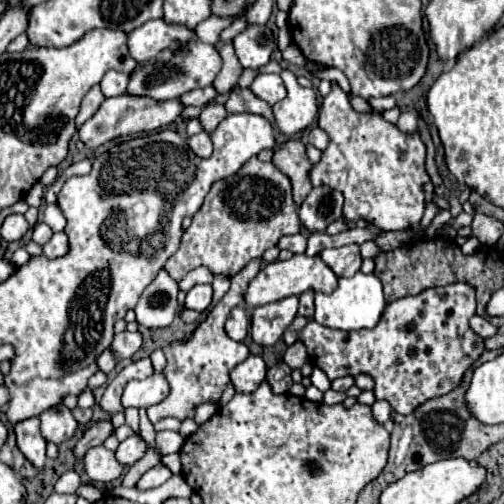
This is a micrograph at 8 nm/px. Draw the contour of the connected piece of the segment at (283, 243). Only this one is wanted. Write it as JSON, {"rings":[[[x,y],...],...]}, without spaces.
{"rings":[[[300,233],[294,235],[294,237],[282,237],[278,241],[278,247],[280,249],[288,249],[292,253],[304,253],[306,251],[306,237],[302,237]]]}

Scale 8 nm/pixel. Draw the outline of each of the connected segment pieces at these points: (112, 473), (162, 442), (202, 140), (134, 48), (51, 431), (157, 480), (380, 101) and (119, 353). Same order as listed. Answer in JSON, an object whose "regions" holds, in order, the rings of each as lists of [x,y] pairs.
{"regions":[[[[102,445],[88,449],[82,461],[84,461],[84,471],[90,477],[90,481],[98,485],[116,483],[122,475],[122,465],[116,461],[114,451]]],[[[160,431],[156,433],[156,447],[160,451],[160,455],[170,455],[170,453],[178,453],[182,449],[184,439],[174,433],[174,431]]],[[[206,131],[194,135],[194,137],[188,137],[188,147],[198,155],[198,157],[210,157],[212,155],[212,141],[210,141],[210,135]]],[[[152,19],[128,35],[128,51],[136,63],[146,63],[162,49],[180,53],[192,39],[198,37],[190,29],[180,25],[166,25],[162,19]]],[[[58,405],[58,407],[52,407],[50,411],[44,411],[40,415],[40,421],[42,421],[42,437],[56,445],[68,441],[78,427],[76,419],[72,417],[66,405]]],[[[158,465],[158,467],[152,467],[150,471],[146,471],[136,487],[138,489],[152,489],[152,487],[158,487],[158,485],[166,483],[170,477],[172,477],[170,469],[164,467],[164,465]]],[[[378,97],[378,99],[368,99],[368,103],[370,103],[370,107],[374,109],[374,111],[378,111],[378,113],[384,113],[384,111],[388,111],[388,109],[392,109],[394,105],[396,105],[396,101],[394,101],[394,97]]],[[[122,331],[122,333],[116,333],[114,335],[114,341],[110,345],[110,351],[112,351],[114,359],[120,361],[120,359],[132,357],[140,347],[142,347],[142,335],[138,331],[136,333]]]]}

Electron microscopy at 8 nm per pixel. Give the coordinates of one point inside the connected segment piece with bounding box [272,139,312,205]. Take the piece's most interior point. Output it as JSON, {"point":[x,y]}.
{"point":[291,159]}

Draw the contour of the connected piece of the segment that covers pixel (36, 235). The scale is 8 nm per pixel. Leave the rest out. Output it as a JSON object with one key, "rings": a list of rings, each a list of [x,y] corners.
{"rings":[[[38,223],[38,225],[34,227],[32,241],[36,241],[38,245],[44,245],[44,243],[48,243],[48,241],[50,241],[50,237],[52,237],[52,229],[50,229],[46,223]]]}

